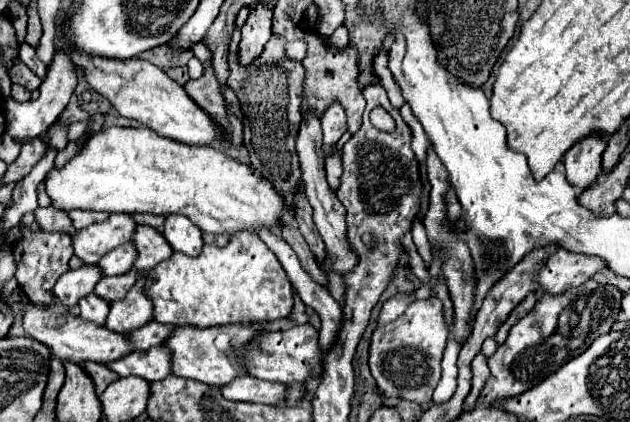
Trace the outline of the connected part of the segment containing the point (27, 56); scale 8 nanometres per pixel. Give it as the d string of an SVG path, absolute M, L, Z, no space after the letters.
M23 43L21 45L21 61L37 75L37 77L41 77L43 79L43 75L45 75L45 67L41 67L41 61L39 61L39 57L35 55L35 49L33 47L29 47L27 43Z

